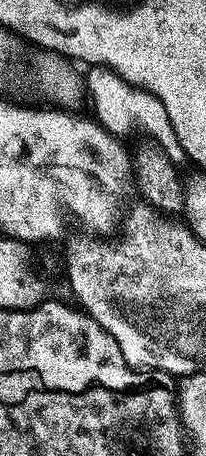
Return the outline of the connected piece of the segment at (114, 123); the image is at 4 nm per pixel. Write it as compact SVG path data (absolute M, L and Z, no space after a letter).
M90 67L87 71L85 84L93 106L92 113L99 125L118 138L126 138L131 134L143 134L161 144L169 143L167 157L174 164L186 159L186 154L180 142L172 132L169 124L168 112L163 102L157 100L147 91L129 85L118 74L108 70L107 67Z

